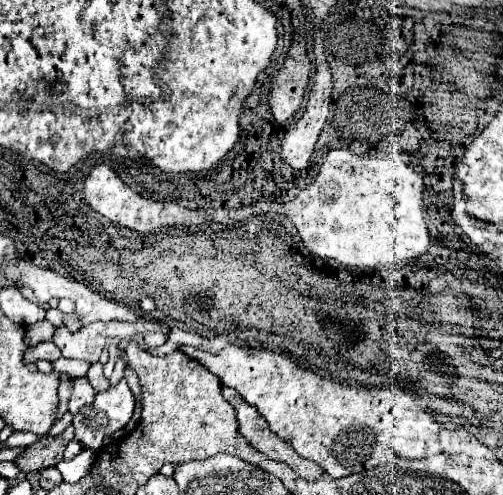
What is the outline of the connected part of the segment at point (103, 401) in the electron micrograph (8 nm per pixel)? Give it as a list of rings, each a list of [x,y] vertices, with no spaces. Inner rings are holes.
[[[122,378],[118,384],[98,392],[94,402],[84,406],[72,420],[76,438],[90,450],[100,450],[102,438],[122,430],[134,414],[134,394]]]

